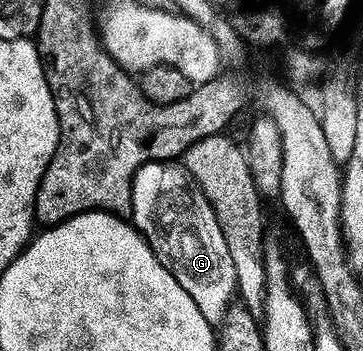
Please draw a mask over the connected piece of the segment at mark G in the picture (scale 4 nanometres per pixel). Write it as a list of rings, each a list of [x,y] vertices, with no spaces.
[[[153,160],[151,164],[143,164],[132,183],[130,220],[152,247],[158,262],[194,298],[198,310],[202,310],[209,322],[215,321],[215,316],[217,319],[222,312],[216,303],[237,295],[234,258],[230,258],[224,231],[218,226],[206,194],[192,181],[192,175],[176,162]]]

